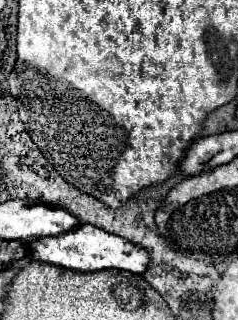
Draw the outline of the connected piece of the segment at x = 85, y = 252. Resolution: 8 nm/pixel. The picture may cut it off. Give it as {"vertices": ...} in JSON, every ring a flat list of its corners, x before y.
{"vertices":[[89,223,81,225,79,229,71,231,71,233,63,233,63,237,43,237,43,239,35,239,29,245,29,255,33,259,45,261,45,263,53,263,65,269,73,269,73,271,81,271,81,273,89,273,89,271,101,271,101,269,123,269,123,271,131,271,131,273,143,273,149,267,151,255,147,253,147,249,129,243,123,237,117,237,113,233,107,233,99,227,93,227]]}

